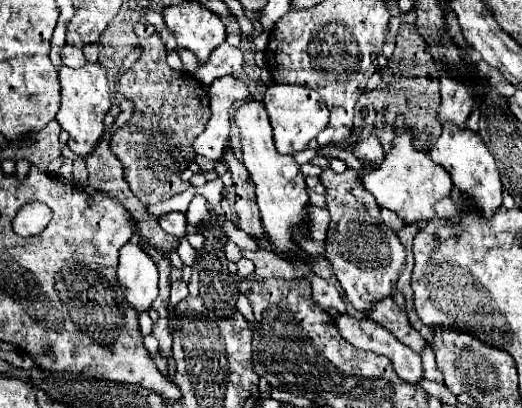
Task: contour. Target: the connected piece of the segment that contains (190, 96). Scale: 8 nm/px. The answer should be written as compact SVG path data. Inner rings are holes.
M158 36L144 40L140 48L142 56L118 82L118 92L134 102L134 114L120 132L112 132L110 150L120 158L132 194L144 206L152 206L190 188L188 182L180 180L180 172L186 170L186 158L196 156L192 142L204 132L210 106L204 86L196 86L186 72L172 70L166 64L166 48Z

